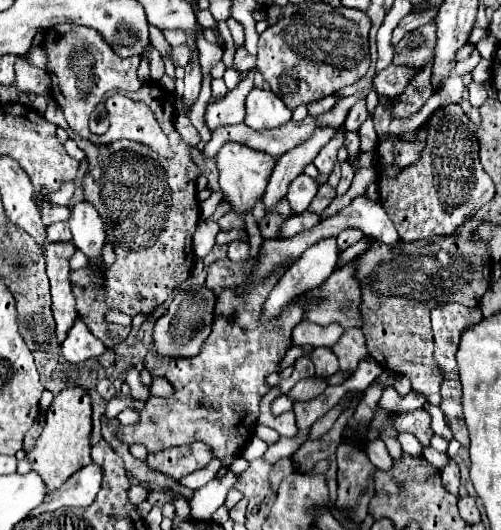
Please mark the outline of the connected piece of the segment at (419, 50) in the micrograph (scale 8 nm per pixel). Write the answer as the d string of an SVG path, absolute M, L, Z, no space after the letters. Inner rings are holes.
M426 24L416 32L408 32L394 48L394 66L404 66L408 70L420 70L432 62L432 52L436 50L436 26Z

